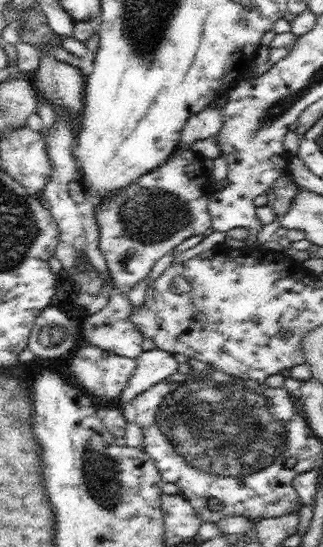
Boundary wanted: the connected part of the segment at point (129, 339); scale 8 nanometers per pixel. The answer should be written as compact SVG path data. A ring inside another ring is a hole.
M111 288L107 304L105 304L99 312L95 312L93 316L89 316L85 322L81 322L81 328L79 328L81 336L79 336L79 338L91 342L93 346L99 346L101 350L109 350L109 352L113 352L113 354L117 354L117 356L127 356L127 358L131 358L131 360L137 360L139 354L143 352L143 350L141 350L141 342L143 342L145 338L143 338L143 334L135 328L135 324L129 320L131 310L133 310L133 306L131 306L131 302L127 300L127 294L123 294L119 288Z

